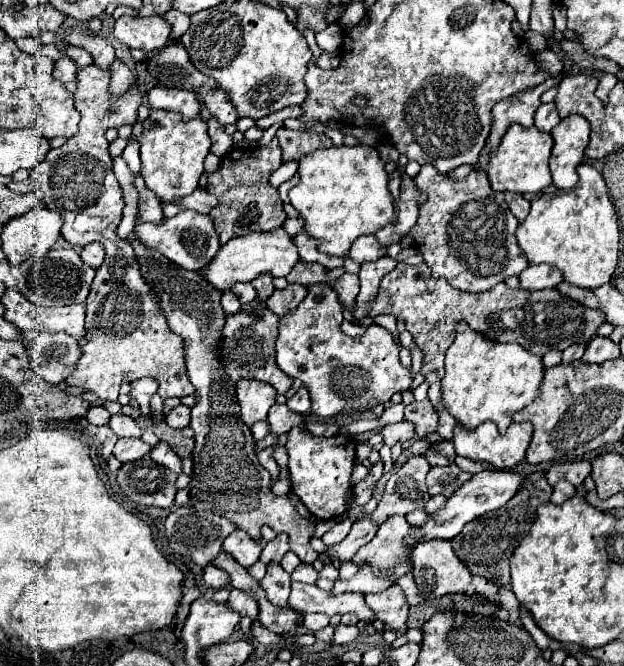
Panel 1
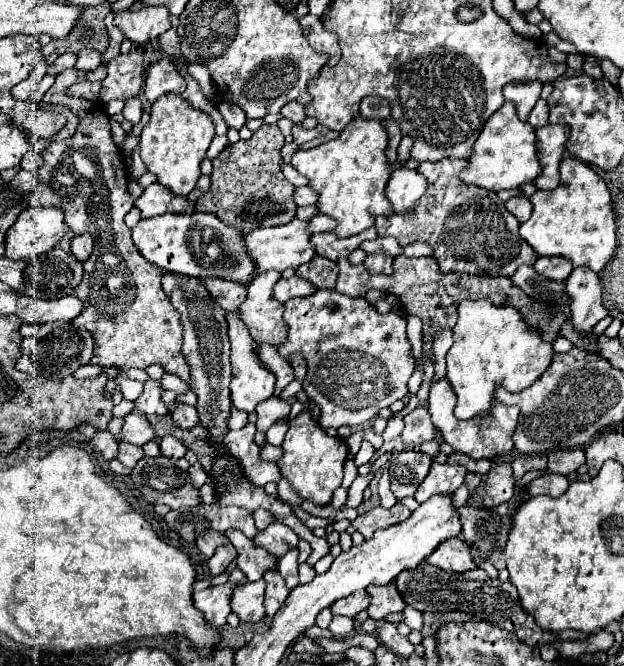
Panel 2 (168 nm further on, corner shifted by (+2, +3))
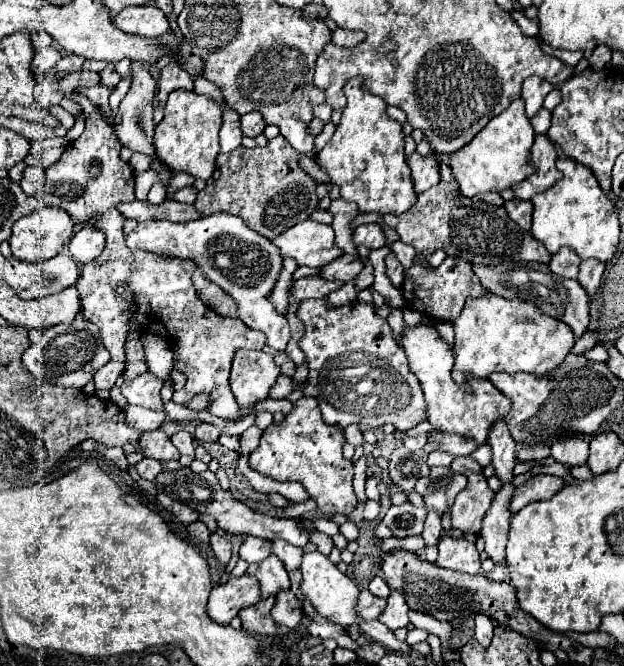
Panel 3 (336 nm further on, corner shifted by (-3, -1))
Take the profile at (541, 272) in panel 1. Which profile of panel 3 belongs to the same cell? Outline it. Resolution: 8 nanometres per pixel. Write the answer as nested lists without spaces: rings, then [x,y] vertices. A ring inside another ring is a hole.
[[[562,247],[562,251],[558,251],[550,261],[550,269],[556,275],[570,277],[570,279],[578,277],[578,265],[580,265],[580,259],[578,255],[574,255],[574,251],[570,251],[570,247]]]

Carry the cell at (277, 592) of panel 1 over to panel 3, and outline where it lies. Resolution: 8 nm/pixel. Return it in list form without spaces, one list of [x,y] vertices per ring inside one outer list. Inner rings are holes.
[[[282,591],[282,595],[276,595],[276,605],[274,605],[274,621],[290,627],[290,629],[298,629],[302,623],[304,611],[302,611],[302,603],[294,597],[292,591]]]

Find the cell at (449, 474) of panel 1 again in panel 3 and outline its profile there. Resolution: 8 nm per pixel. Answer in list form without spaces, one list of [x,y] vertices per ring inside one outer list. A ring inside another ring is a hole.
[[[430,467],[430,475],[416,481],[416,493],[424,499],[424,505],[438,515],[444,515],[456,495],[466,487],[466,477],[454,473],[450,467]]]

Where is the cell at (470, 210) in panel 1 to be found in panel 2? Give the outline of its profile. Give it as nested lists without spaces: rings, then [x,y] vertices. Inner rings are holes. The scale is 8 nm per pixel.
[[[441,159],[437,163],[421,163],[417,171],[427,177],[429,187],[427,193],[421,197],[417,211],[413,215],[389,215],[377,217],[375,227],[381,237],[395,237],[399,245],[409,245],[415,241],[425,241],[433,249],[433,257],[439,263],[441,273],[465,273],[465,275],[503,275],[511,277],[521,265],[533,265],[537,255],[535,251],[521,239],[519,235],[519,221],[505,209],[505,203],[493,191],[485,191],[477,185],[467,185],[461,181],[461,171],[467,169],[467,161],[463,159]]]

